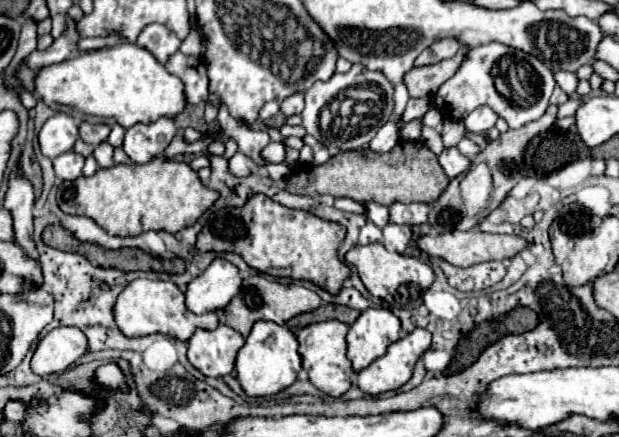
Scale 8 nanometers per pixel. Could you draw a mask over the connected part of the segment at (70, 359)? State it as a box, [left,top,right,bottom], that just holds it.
[31,327,87,375]

